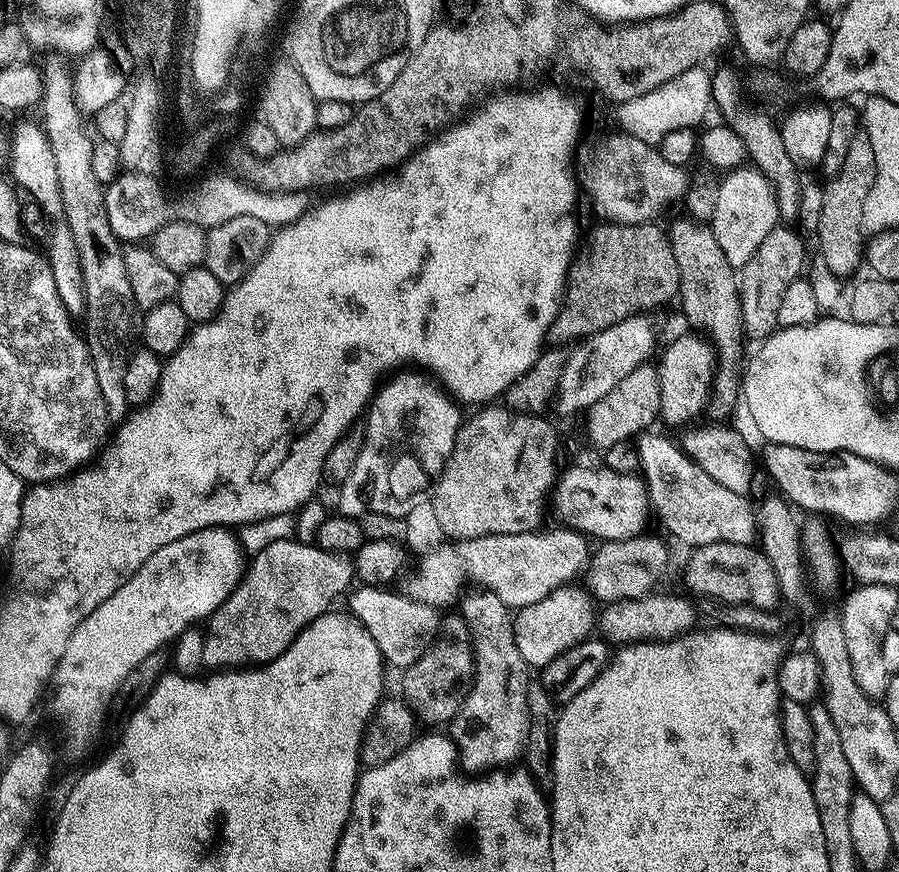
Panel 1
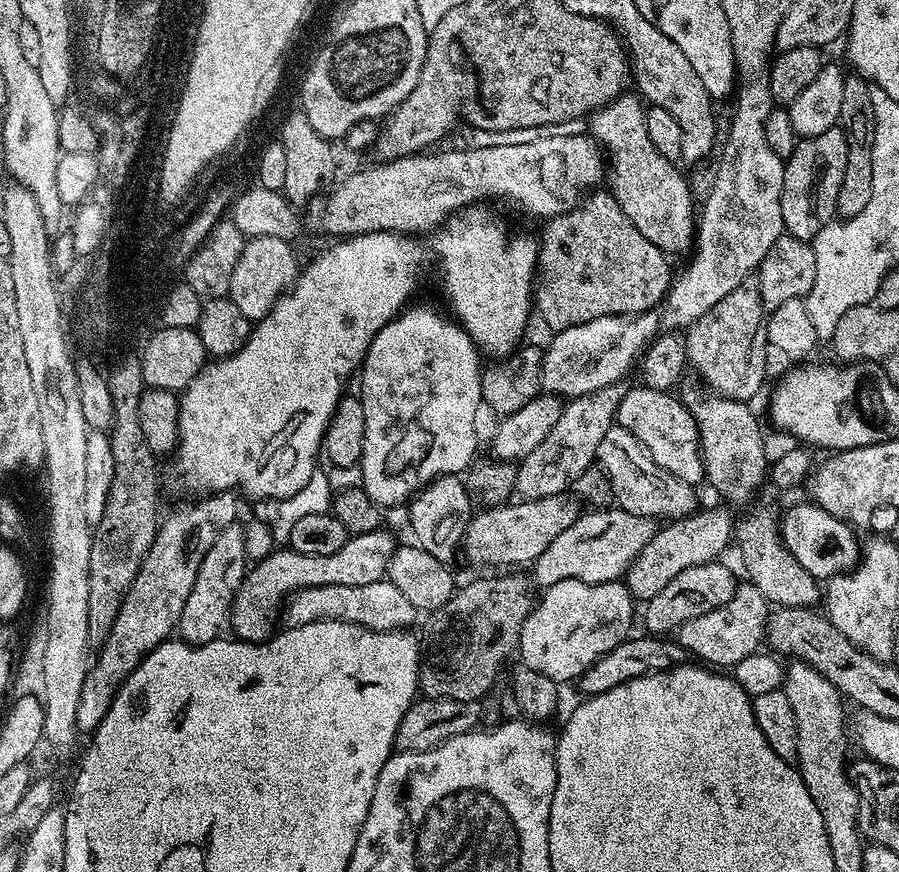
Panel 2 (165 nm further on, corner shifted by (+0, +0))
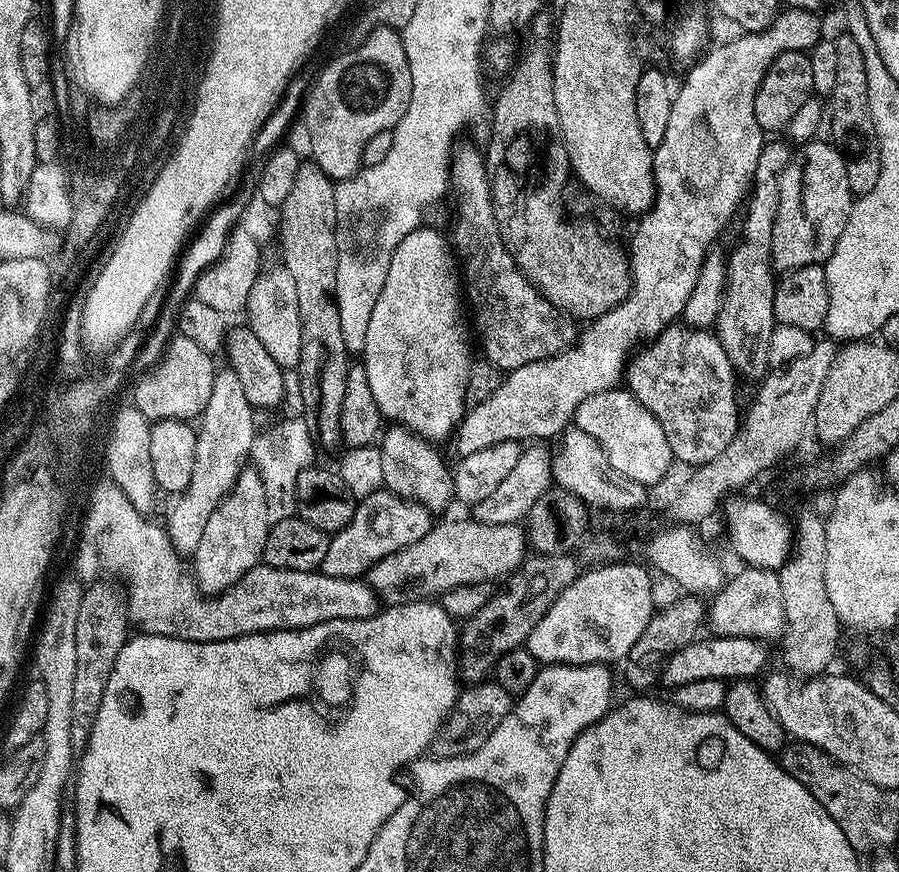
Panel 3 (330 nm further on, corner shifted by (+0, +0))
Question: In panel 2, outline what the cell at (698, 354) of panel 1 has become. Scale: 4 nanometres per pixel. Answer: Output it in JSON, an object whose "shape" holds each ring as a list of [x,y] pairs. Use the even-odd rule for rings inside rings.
{"shape":[[[749,278],[730,290],[718,306],[706,310],[706,314],[687,329],[684,344],[691,370],[701,376],[699,379],[715,395],[725,396],[727,400],[751,401],[751,396],[764,384],[770,353],[766,309],[759,283]]]}

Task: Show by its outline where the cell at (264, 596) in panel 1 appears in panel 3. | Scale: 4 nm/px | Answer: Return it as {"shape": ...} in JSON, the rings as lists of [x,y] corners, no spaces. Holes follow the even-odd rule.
{"shape":[[[387,490],[370,494],[369,497],[361,499],[356,504],[356,513],[350,526],[346,526],[329,539],[326,558],[320,563],[319,571],[327,572],[330,576],[363,577],[382,558],[418,542],[418,538],[426,538],[426,534],[431,530],[433,523],[433,513],[416,501],[399,497],[398,494]]]}

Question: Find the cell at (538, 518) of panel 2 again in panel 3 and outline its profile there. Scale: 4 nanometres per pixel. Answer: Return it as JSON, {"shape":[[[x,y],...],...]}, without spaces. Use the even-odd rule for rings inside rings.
{"shape":[[[471,518],[448,520],[445,524],[436,522],[426,534],[426,538],[418,538],[418,542],[379,560],[366,573],[366,583],[375,590],[385,605],[408,604],[411,600],[439,598],[463,584],[486,584],[496,582],[496,579],[499,581],[515,572],[524,563],[529,552],[528,538],[520,524],[490,526]]]}

